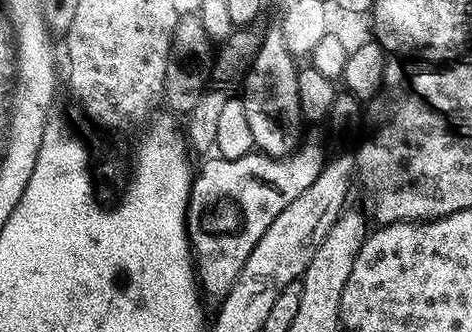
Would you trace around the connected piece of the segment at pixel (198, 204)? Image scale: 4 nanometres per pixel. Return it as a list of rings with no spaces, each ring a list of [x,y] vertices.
[[[303,140],[292,154],[283,158],[271,158],[262,152],[252,152],[237,160],[211,157],[206,159],[208,162],[200,170],[198,167],[191,184],[191,198],[187,202],[187,237],[191,239],[193,265],[202,293],[204,290],[209,297],[220,300],[233,288],[238,273],[245,268],[249,254],[265,235],[269,224],[317,179],[322,172],[325,155],[321,143]]]

